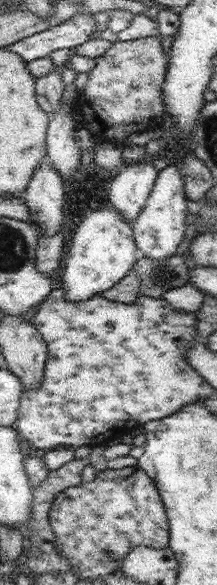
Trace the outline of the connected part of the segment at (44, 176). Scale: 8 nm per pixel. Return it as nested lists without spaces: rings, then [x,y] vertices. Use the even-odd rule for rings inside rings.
[[[51,163],[36,168],[23,196],[39,237],[59,231],[63,220],[65,184]]]

